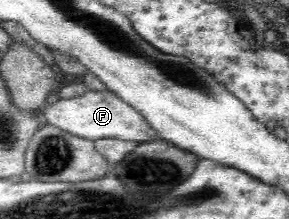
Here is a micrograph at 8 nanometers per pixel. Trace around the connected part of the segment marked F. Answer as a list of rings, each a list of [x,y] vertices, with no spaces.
[[[109,89],[101,92],[88,90],[85,95],[59,99],[55,104],[46,105],[41,113],[46,123],[90,141],[119,139],[140,144],[159,140],[157,131],[144,119],[144,116]]]

